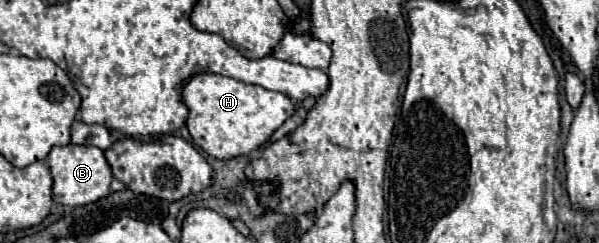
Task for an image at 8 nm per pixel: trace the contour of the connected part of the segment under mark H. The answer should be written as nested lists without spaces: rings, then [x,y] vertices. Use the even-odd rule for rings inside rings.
[[[215,73],[195,75],[183,89],[183,101],[189,107],[187,129],[193,141],[219,161],[243,157],[259,149],[295,113],[295,105],[287,95]]]

